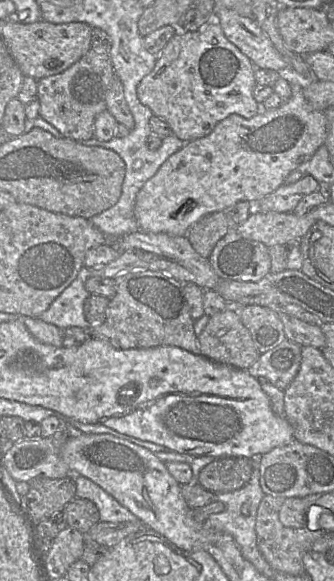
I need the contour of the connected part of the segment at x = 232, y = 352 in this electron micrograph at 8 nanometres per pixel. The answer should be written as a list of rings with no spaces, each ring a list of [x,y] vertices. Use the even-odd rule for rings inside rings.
[[[235,306],[210,316],[197,338],[200,355],[238,369],[248,370],[261,354]]]

